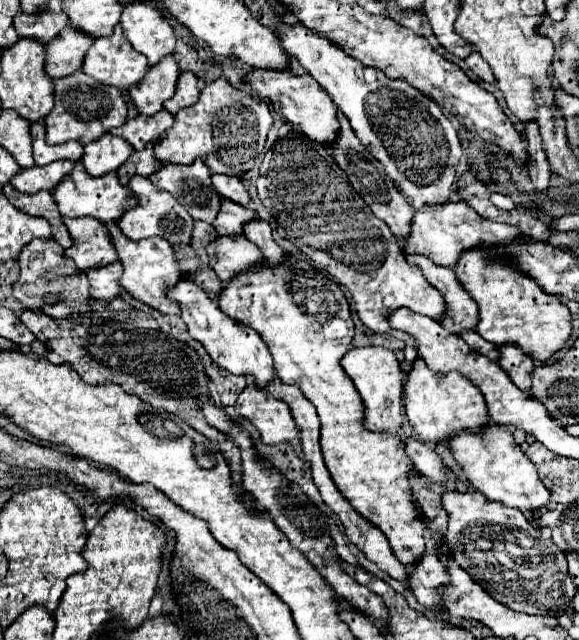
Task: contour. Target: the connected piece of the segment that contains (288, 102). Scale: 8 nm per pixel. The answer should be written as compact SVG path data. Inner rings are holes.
M254 70L246 76L246 80L254 86L254 90L268 98L276 106L276 114L282 116L284 122L292 124L296 132L312 138L318 144L332 146L340 134L340 122L336 116L338 106L324 92L324 88L312 76L292 76L290 72L274 72L274 70Z

